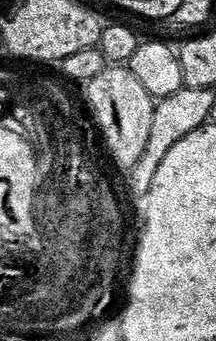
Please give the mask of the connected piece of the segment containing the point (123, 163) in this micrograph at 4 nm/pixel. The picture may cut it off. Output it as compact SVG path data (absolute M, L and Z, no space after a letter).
M124 66L105 67L98 78L88 81L88 112L118 167L130 170L146 154L146 142L150 142L150 128L154 126L154 110L157 101L146 94L142 82Z

